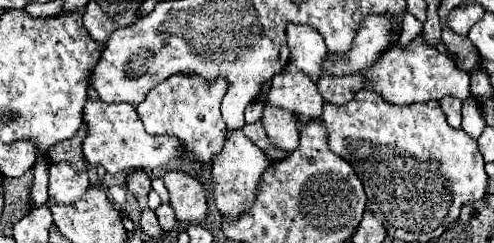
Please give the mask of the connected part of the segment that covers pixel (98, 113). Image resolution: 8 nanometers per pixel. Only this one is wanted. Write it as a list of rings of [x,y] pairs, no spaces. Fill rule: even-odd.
[[[88,99],[84,107],[84,119],[88,121],[88,133],[82,143],[84,157],[94,167],[104,167],[106,173],[116,173],[118,169],[132,169],[132,167],[164,167],[170,159],[182,157],[182,143],[168,135],[148,135],[138,119],[138,113],[132,105],[108,105],[100,99]]]

